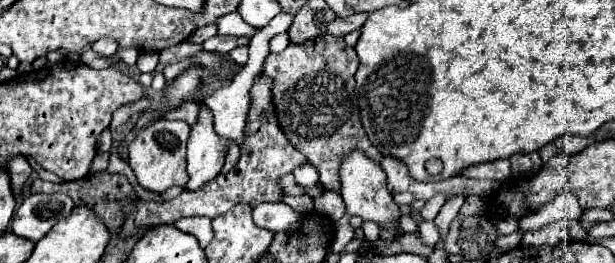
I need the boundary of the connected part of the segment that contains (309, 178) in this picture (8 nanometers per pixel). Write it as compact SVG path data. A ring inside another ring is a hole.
M307 163L307 165L301 165L295 169L295 181L303 187L313 187L313 185L317 185L319 175L317 175L315 167L311 163Z

